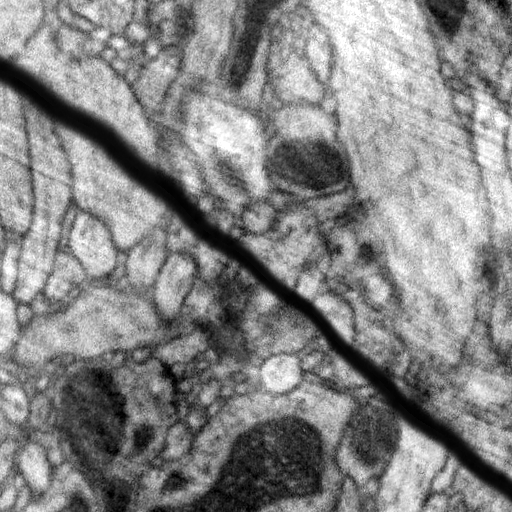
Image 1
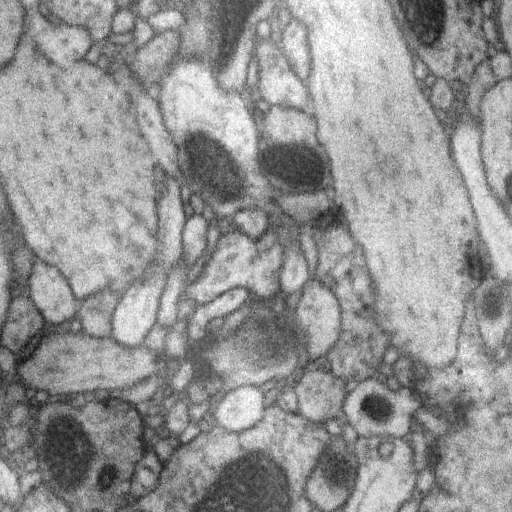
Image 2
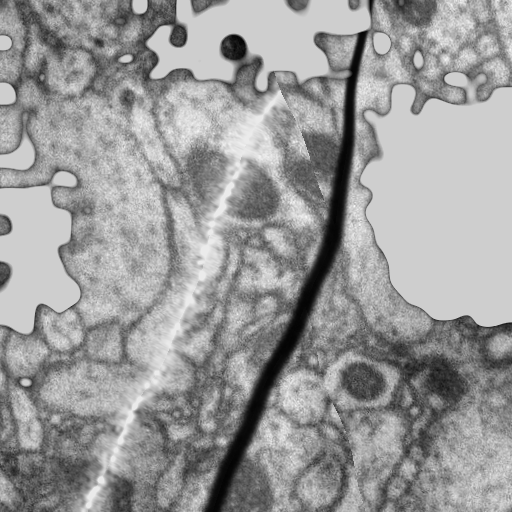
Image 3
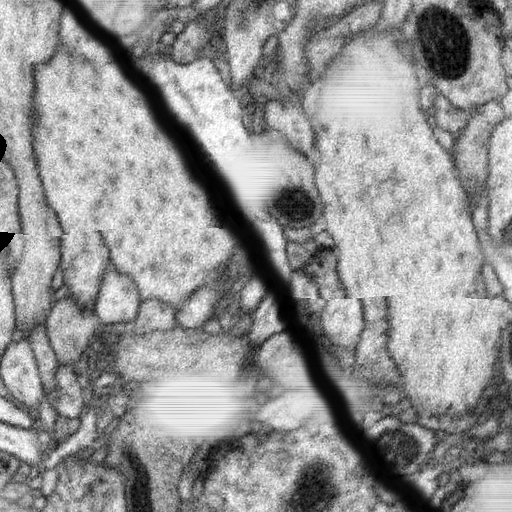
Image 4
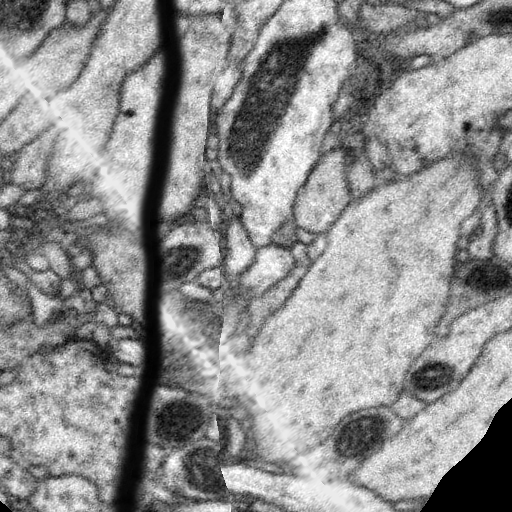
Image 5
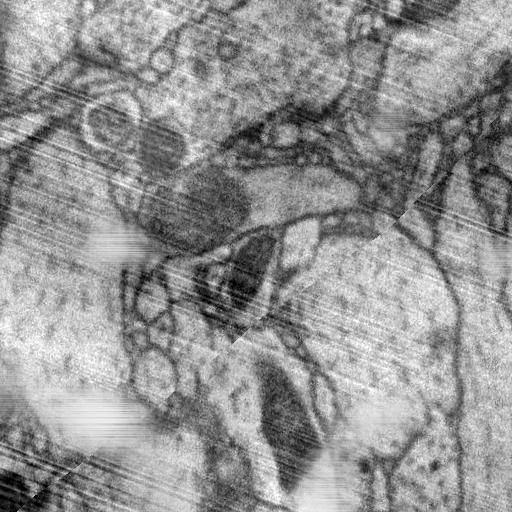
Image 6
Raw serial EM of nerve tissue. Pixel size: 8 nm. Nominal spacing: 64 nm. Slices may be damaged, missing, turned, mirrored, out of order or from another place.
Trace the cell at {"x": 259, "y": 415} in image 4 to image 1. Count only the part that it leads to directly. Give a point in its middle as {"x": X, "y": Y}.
{"x": 281, "y": 374}

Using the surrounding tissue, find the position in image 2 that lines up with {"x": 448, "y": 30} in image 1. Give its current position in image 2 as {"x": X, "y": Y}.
{"x": 423, "y": 30}

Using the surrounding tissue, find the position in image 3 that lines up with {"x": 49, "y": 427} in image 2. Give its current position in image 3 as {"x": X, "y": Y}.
{"x": 65, "y": 454}

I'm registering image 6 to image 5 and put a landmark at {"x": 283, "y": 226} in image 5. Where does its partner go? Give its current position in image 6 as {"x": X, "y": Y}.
{"x": 165, "y": 336}

